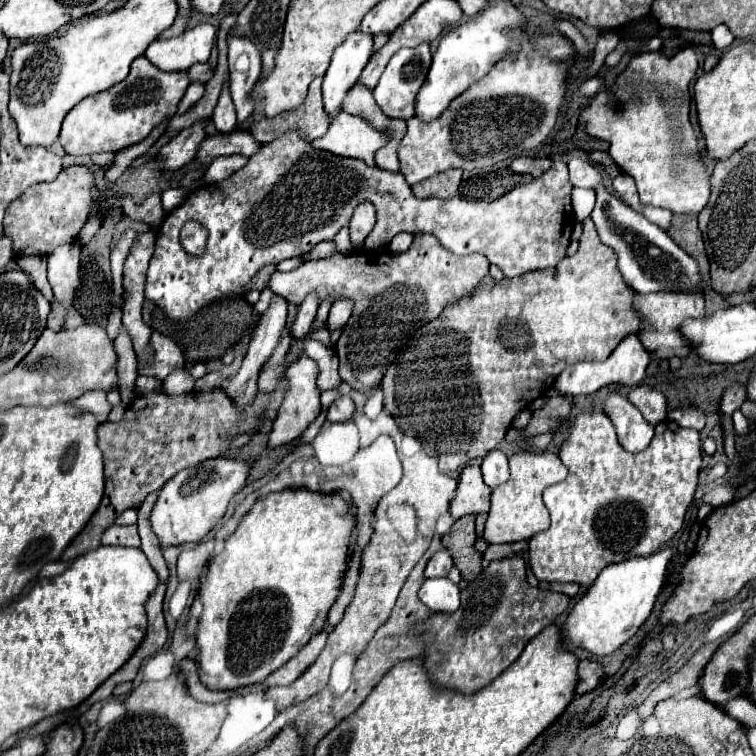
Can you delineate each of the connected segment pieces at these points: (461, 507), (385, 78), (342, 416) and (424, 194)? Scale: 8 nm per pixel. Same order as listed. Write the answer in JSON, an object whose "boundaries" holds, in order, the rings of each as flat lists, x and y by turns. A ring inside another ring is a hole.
{"boundaries":[[[468,465,460,473,458,489,450,501,450,515,460,519,464,515,488,513,490,507,490,487,484,485,480,465]],[[422,43,416,49,402,47,400,51,396,51,392,55,392,59,388,61,388,65,386,65,376,89,374,89,374,99,386,117,404,119,404,121,414,117,414,97,416,97,416,91,426,81,430,63,432,63,432,53,430,53,428,43]],[[340,395,328,409,326,409,326,419,332,423,338,421,348,421,354,415,354,403,348,395]],[[448,169,444,173,432,175,412,187,414,195,418,199,428,199,428,197,438,197,438,199,448,199,454,197,458,187,460,187,462,171,460,169]]]}

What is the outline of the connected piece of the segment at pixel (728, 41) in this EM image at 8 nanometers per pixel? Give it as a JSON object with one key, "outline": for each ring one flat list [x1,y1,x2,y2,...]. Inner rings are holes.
{"outline":[[718,25,716,29,712,29,712,41,718,49,726,49,726,47,732,45,734,35,730,33,730,29,726,25]]}

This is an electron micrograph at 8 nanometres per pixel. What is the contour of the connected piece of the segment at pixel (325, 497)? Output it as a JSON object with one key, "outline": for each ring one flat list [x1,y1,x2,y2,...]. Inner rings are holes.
{"outline":[[284,489,268,493,252,505,238,529,226,539,224,551,210,559,200,579,198,595,204,611,196,633,196,645,200,649,198,673,206,687,238,689,242,685,260,683,294,657,312,635,322,631,328,611,342,589,354,525,352,507,340,493]]}

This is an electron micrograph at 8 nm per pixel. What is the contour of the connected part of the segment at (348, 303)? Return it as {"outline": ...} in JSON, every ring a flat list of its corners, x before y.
{"outline":[[340,299,332,305,330,309,330,317,328,317,328,329,338,329,342,325,346,325,346,321,350,319,350,313,352,313,352,299]]}

